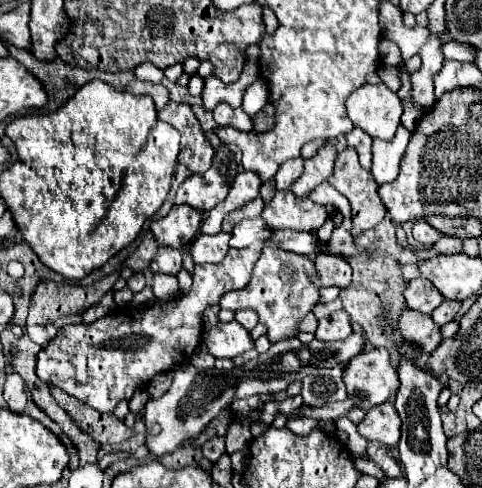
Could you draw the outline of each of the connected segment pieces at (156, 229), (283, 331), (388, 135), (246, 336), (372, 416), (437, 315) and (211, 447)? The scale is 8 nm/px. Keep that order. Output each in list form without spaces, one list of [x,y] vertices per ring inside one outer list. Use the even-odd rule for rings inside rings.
[[[174,205],[166,217],[152,221],[150,231],[158,245],[182,249],[200,233],[200,221],[200,211],[192,209],[190,205]]]
[[[270,243],[264,247],[264,251],[254,267],[250,283],[244,289],[222,295],[220,307],[230,309],[230,311],[256,309],[264,317],[272,315],[272,331],[266,333],[272,343],[288,339],[288,337],[296,337],[298,321],[308,311],[312,311],[312,307],[318,303],[318,287],[312,285],[312,281],[310,281],[310,275],[314,275],[314,273],[316,273],[314,263],[308,257],[278,249],[274,243]]]
[[[384,83],[362,85],[346,99],[348,117],[370,137],[390,141],[400,125],[402,103]]]
[[[238,321],[214,325],[208,333],[204,333],[204,343],[210,355],[226,359],[234,359],[236,355],[254,347],[250,333]]]
[[[388,401],[378,405],[376,409],[370,409],[358,423],[358,433],[368,441],[394,447],[400,439],[400,417],[394,405]]]
[[[442,301],[440,307],[434,309],[432,319],[436,321],[436,325],[444,325],[444,323],[448,323],[448,321],[454,319],[454,315],[456,315],[458,309],[460,309],[458,301]]]
[[[214,437],[214,439],[206,441],[206,443],[202,445],[202,455],[204,455],[208,461],[216,463],[216,461],[224,455],[224,437]]]

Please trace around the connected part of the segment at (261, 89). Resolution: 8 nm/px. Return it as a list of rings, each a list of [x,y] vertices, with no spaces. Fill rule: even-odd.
[[[256,79],[250,87],[246,87],[244,97],[242,97],[242,109],[250,117],[256,115],[264,105],[268,103],[268,87],[262,79]]]

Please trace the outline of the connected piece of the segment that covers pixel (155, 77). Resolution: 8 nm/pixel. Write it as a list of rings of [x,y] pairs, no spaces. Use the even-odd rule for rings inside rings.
[[[142,63],[142,65],[138,65],[136,67],[136,77],[140,79],[140,81],[150,81],[150,83],[160,83],[162,79],[164,79],[164,73],[162,73],[162,69],[158,69],[156,65],[152,65],[152,63]]]

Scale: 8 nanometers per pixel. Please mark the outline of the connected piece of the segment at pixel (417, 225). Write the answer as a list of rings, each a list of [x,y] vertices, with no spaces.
[[[424,219],[414,221],[412,235],[414,235],[416,243],[420,243],[420,245],[432,245],[432,243],[436,243],[436,241],[442,237],[442,233],[438,233],[438,231],[436,231],[432,225],[428,225]]]

